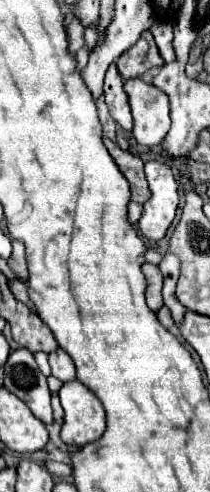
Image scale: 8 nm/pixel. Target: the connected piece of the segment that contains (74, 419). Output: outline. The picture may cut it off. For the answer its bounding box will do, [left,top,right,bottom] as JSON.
[59,380,105,446]

